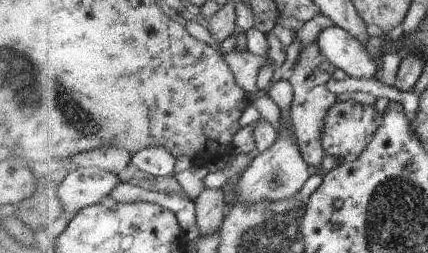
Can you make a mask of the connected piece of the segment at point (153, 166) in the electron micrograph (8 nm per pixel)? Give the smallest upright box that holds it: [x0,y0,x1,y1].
[133,146,177,176]

